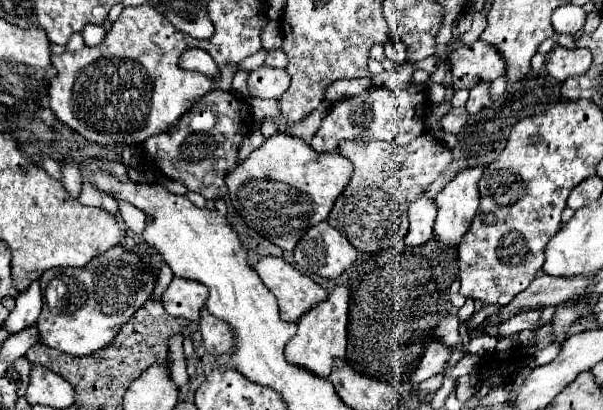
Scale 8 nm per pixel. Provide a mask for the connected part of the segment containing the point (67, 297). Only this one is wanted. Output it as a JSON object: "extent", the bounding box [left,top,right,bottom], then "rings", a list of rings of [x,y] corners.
{"extent":[37,245,157,357],"rings":[[[121,245],[113,247],[111,251],[107,251],[103,255],[97,255],[81,269],[59,267],[59,269],[45,271],[41,275],[45,303],[43,303],[43,313],[37,321],[41,341],[49,347],[55,347],[55,349],[59,349],[67,355],[75,355],[75,357],[91,355],[91,353],[111,345],[115,341],[117,333],[121,331],[121,327],[133,319],[133,313],[151,299],[155,283],[157,283],[157,279],[151,275],[147,265],[133,251],[127,251]]]}

